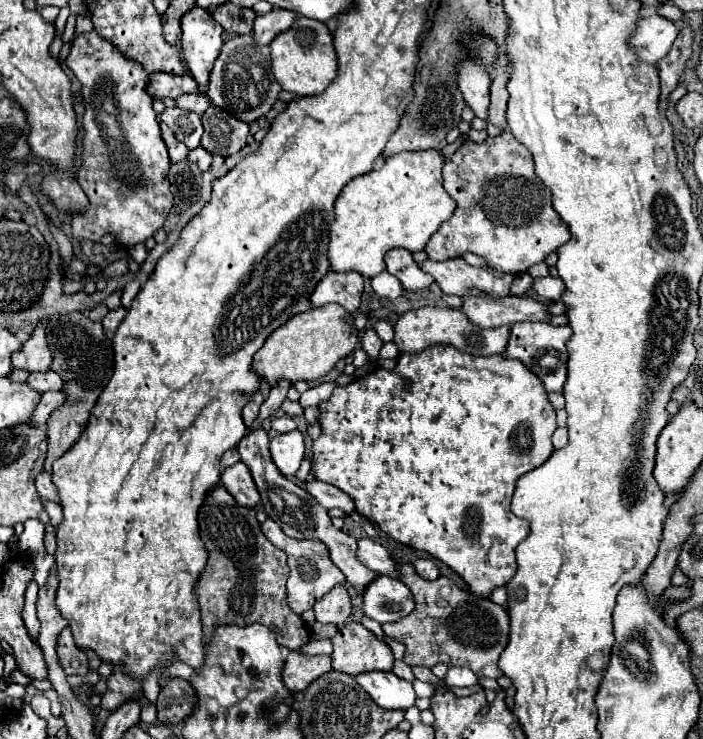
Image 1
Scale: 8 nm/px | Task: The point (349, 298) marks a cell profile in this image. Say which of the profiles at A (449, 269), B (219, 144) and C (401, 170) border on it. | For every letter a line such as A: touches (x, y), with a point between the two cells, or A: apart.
A: apart
B: apart
C: touches (347, 271)

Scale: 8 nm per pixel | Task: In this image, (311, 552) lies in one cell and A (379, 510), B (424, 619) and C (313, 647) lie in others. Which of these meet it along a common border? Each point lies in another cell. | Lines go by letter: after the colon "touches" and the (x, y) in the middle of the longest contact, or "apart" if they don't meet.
A: apart
B: apart
C: apart

